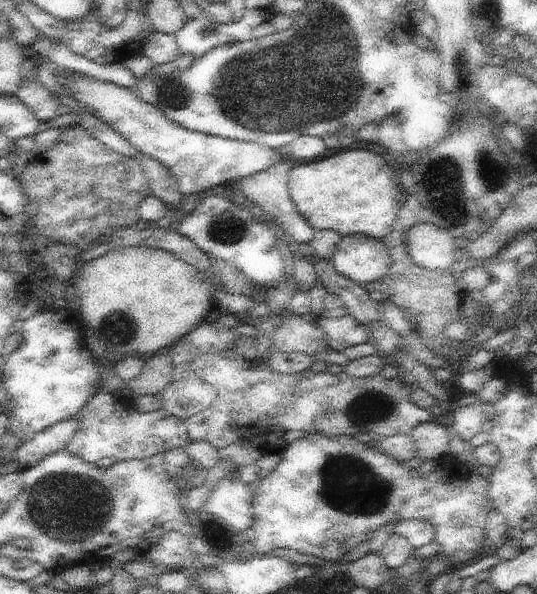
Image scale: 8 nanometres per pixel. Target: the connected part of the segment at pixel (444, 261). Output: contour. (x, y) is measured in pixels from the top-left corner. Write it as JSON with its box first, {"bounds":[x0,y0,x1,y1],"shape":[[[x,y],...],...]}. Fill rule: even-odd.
{"bounds":[406,223,460,270],"shape":[[[417,223],[406,236],[410,259],[417,266],[429,270],[447,270],[457,258],[460,259],[453,242],[448,230],[429,223]]]}

